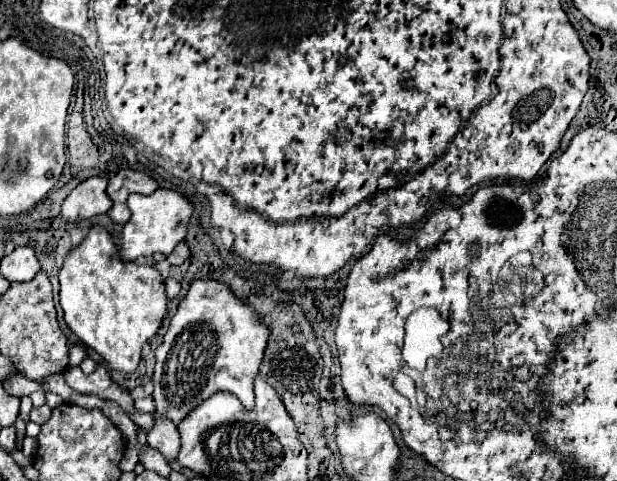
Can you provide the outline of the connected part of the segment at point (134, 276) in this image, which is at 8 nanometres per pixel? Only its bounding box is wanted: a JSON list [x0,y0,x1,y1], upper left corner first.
[60,226,168,372]

